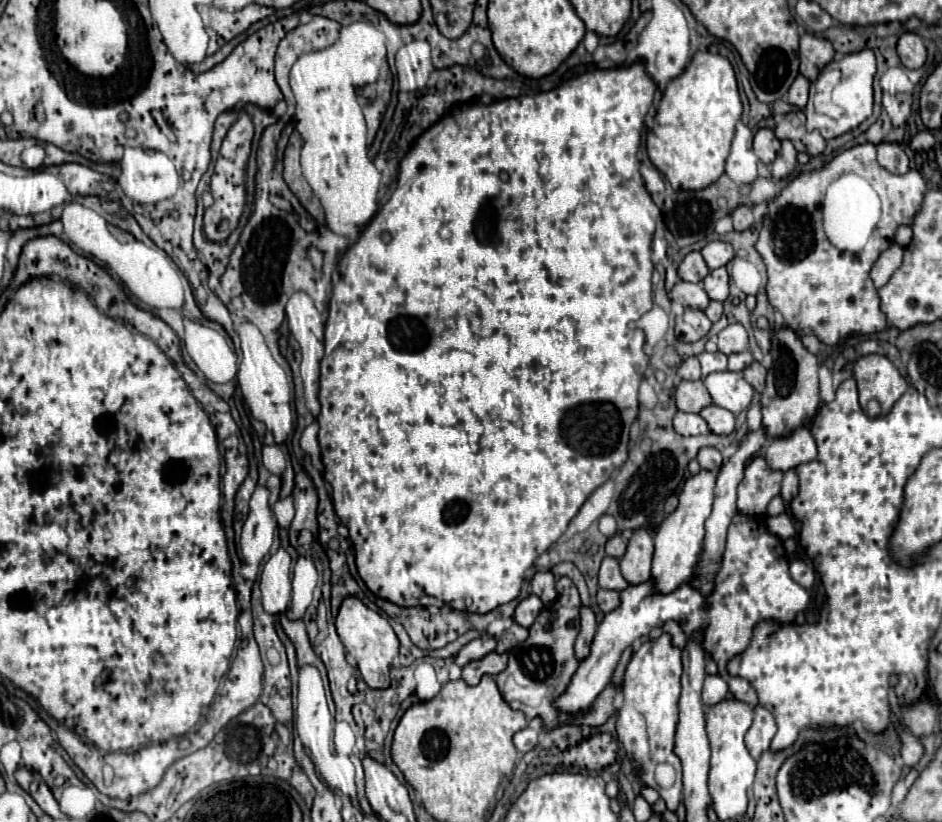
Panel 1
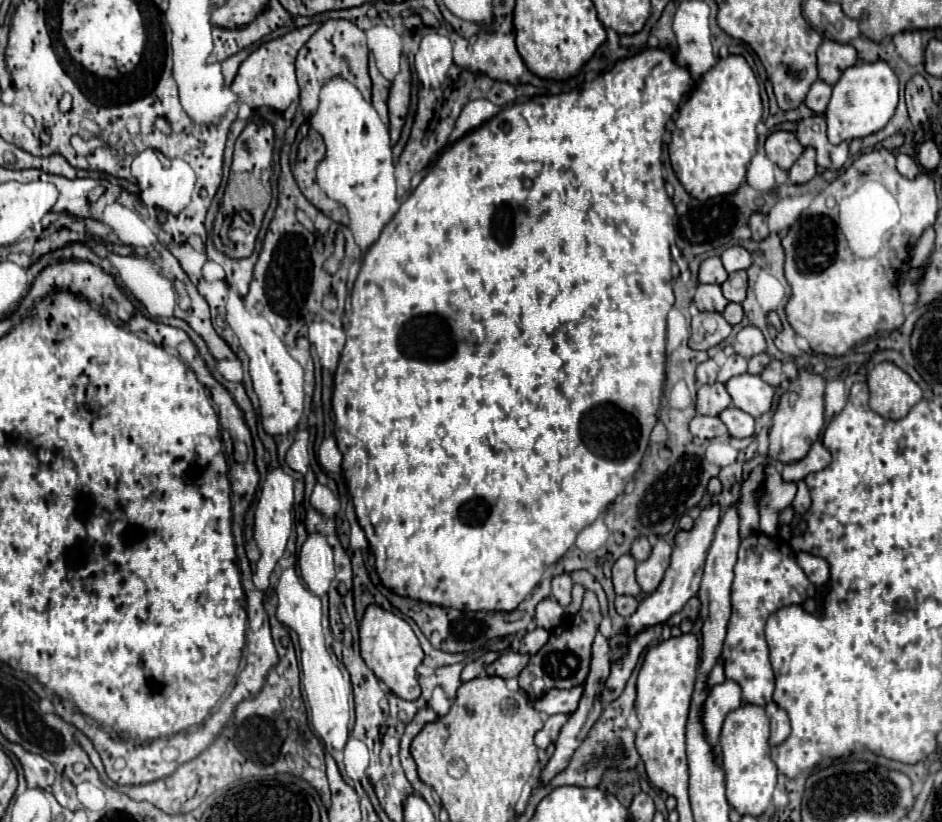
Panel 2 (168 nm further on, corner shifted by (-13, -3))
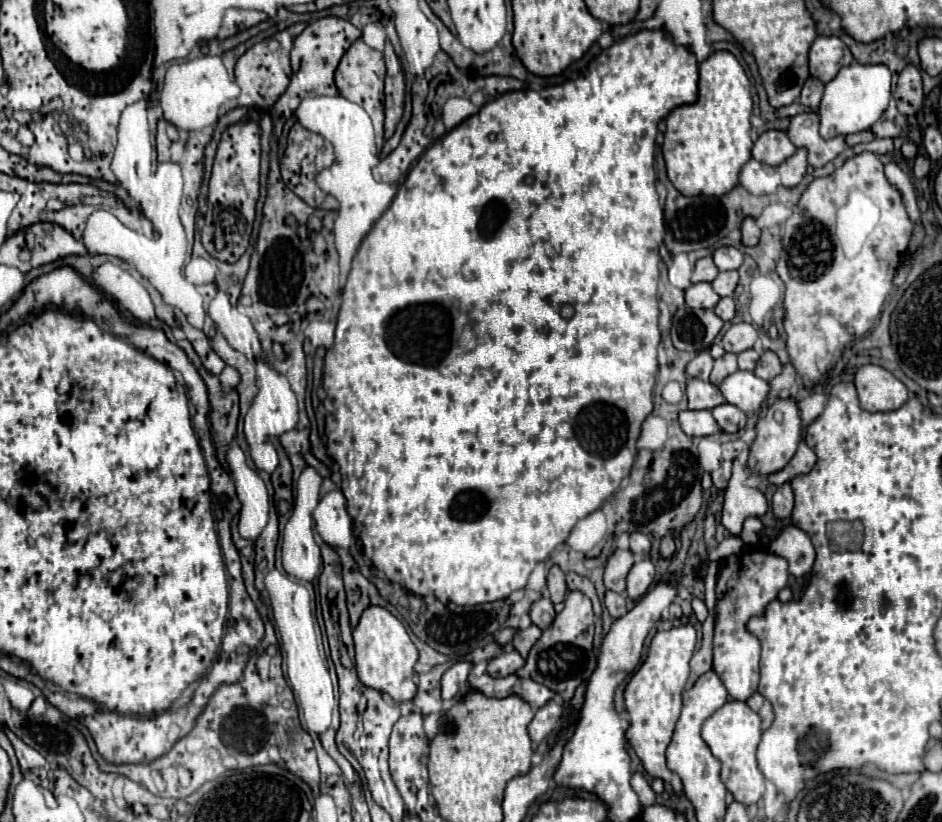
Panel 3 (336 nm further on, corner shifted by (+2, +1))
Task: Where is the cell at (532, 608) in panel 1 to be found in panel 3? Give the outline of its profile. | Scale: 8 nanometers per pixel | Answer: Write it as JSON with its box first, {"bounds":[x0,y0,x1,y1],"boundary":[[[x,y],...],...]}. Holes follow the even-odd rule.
{"bounds":[529,596,555,630],"boundary":[[[543,596],[537,602],[533,602],[531,604],[531,610],[529,610],[529,616],[531,616],[531,622],[535,626],[539,626],[541,630],[545,630],[553,622],[553,616],[555,616],[555,610],[553,610],[551,600],[547,596]]]}

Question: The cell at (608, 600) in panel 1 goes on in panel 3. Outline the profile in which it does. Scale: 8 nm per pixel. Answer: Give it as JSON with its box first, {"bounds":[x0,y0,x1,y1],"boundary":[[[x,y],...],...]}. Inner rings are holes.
{"bounds":[605,590,627,618],"boundary":[[[607,590],[607,592],[605,592],[605,608],[609,610],[609,614],[611,614],[613,618],[623,616],[625,610],[627,610],[627,608],[625,608],[625,596]]]}

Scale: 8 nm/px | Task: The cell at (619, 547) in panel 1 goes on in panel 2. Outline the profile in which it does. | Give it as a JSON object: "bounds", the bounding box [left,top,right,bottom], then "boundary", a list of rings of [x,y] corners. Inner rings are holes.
{"bounds":[630,538,652,562],"boundary":[[[638,538],[638,540],[632,544],[632,550],[630,550],[630,554],[632,554],[638,562],[646,560],[646,558],[650,556],[650,552],[652,552],[652,544],[650,544],[646,538]]]}

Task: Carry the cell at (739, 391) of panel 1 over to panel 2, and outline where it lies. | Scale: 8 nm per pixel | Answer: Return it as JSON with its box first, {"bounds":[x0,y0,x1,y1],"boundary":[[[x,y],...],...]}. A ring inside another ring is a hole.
{"bounds":[726,374,774,418],"boundary":[[[740,374],[726,382],[726,390],[732,396],[736,408],[748,412],[754,418],[760,418],[772,408],[774,388],[764,382],[760,376]]]}

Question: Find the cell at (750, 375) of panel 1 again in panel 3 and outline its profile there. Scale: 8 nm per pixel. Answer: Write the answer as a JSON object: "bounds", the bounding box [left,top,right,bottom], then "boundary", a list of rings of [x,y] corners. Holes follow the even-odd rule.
{"bounds":[753,350,781,380],"boundary":[[[769,350],[761,354],[761,358],[759,358],[759,362],[757,362],[755,370],[753,370],[753,374],[759,376],[759,378],[763,378],[763,380],[771,380],[779,372],[781,372],[781,362],[779,362],[777,354],[769,352]]]}

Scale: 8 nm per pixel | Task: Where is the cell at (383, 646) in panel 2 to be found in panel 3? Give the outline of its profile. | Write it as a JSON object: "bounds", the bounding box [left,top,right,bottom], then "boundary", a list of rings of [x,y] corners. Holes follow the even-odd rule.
{"bounds":[353,608,417,702],"boundary":[[[365,608],[359,624],[353,630],[355,666],[359,680],[379,692],[387,692],[395,702],[411,700],[417,692],[413,682],[413,664],[417,662],[417,648],[411,642],[405,626],[385,608]]]}

